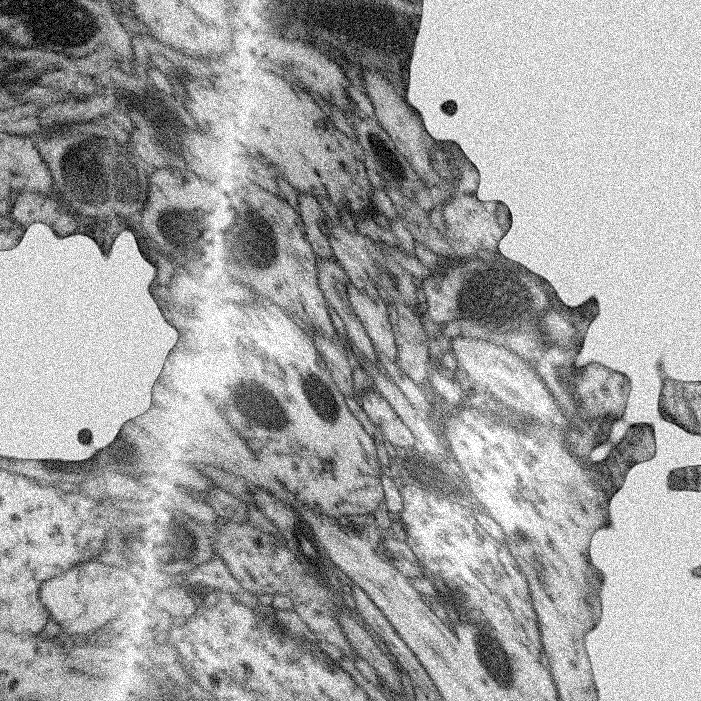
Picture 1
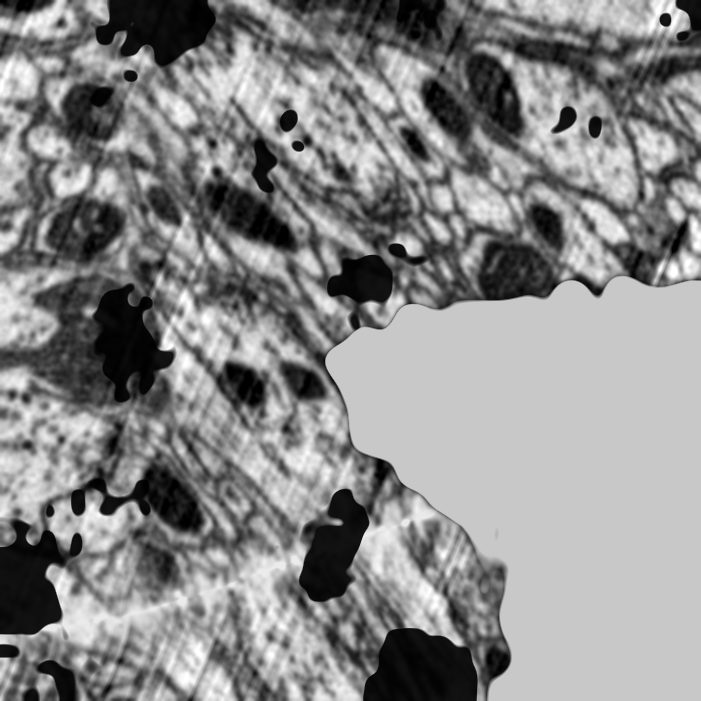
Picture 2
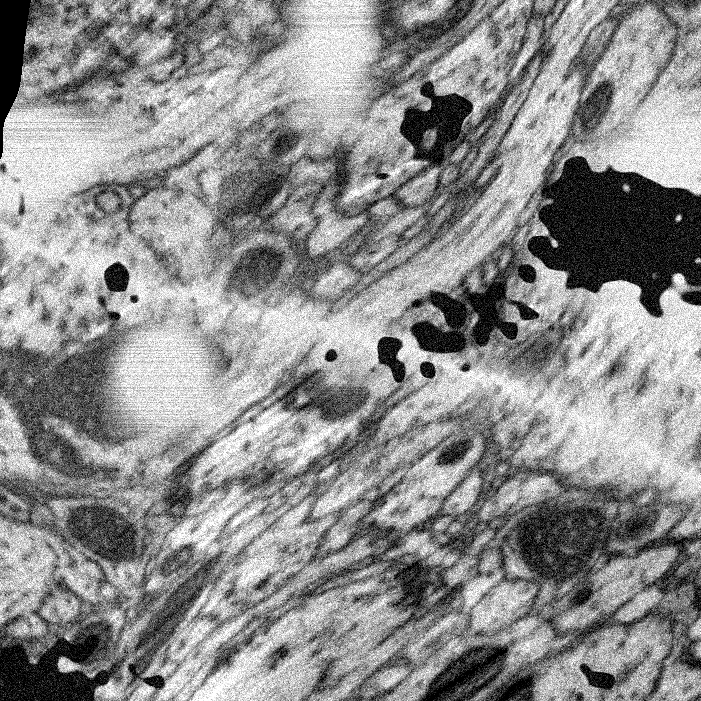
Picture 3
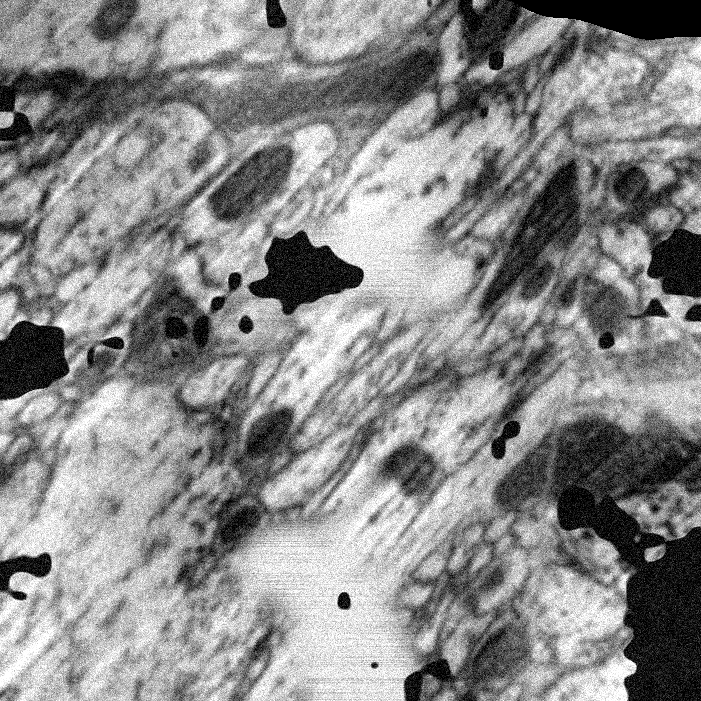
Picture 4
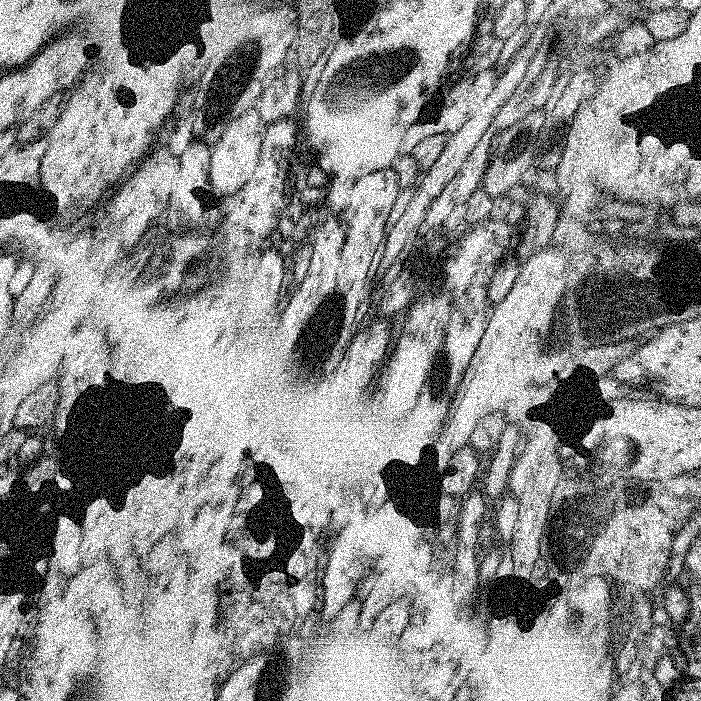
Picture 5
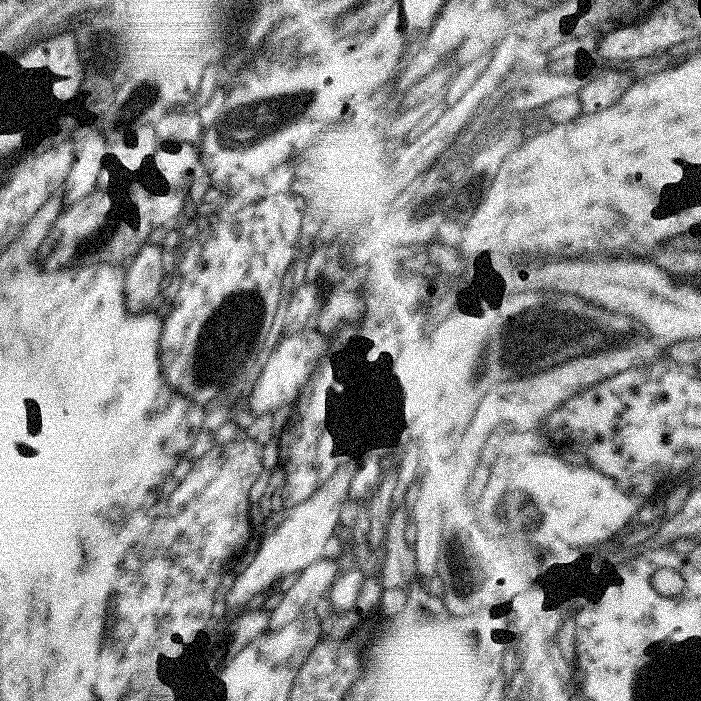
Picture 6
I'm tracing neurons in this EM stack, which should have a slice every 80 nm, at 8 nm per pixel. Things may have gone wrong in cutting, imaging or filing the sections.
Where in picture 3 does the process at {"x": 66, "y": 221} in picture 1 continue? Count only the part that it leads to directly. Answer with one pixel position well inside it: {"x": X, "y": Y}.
{"x": 65, "y": 606}

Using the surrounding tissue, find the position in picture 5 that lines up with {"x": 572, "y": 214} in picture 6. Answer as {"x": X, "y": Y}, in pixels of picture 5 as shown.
{"x": 633, "y": 165}

